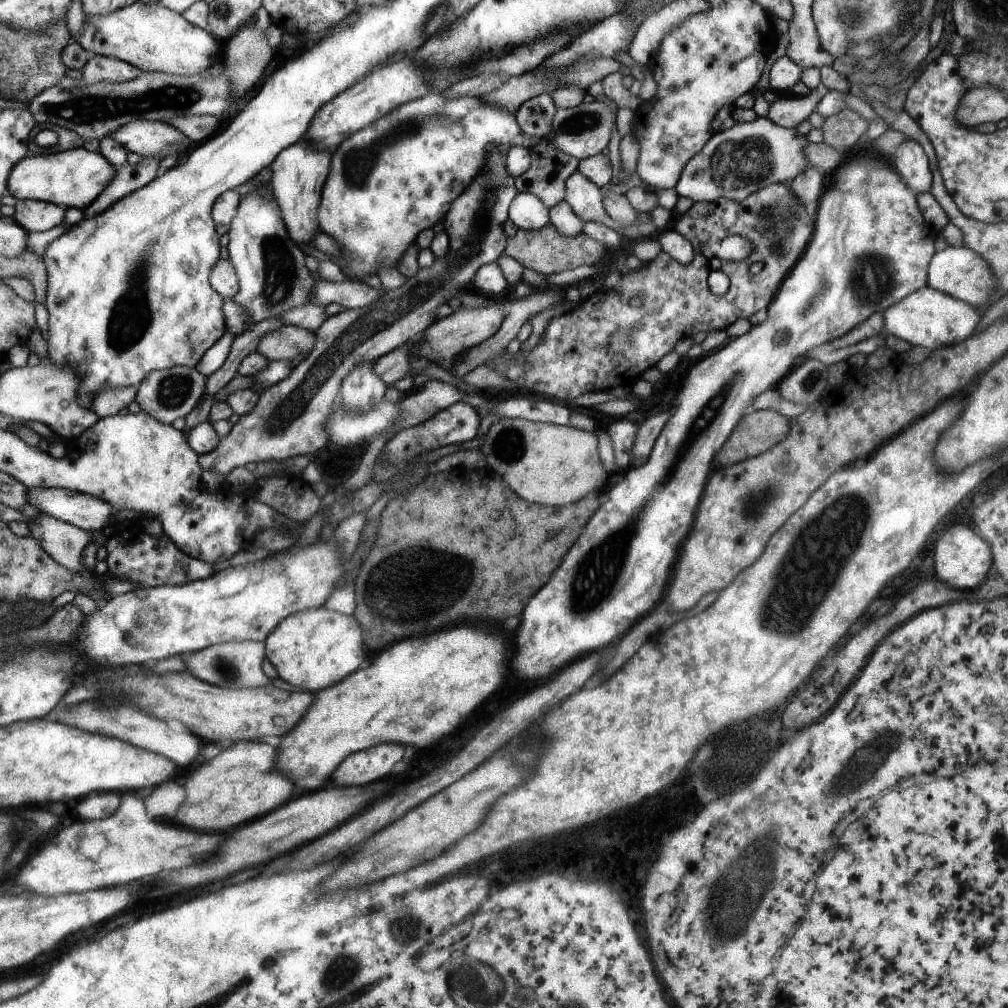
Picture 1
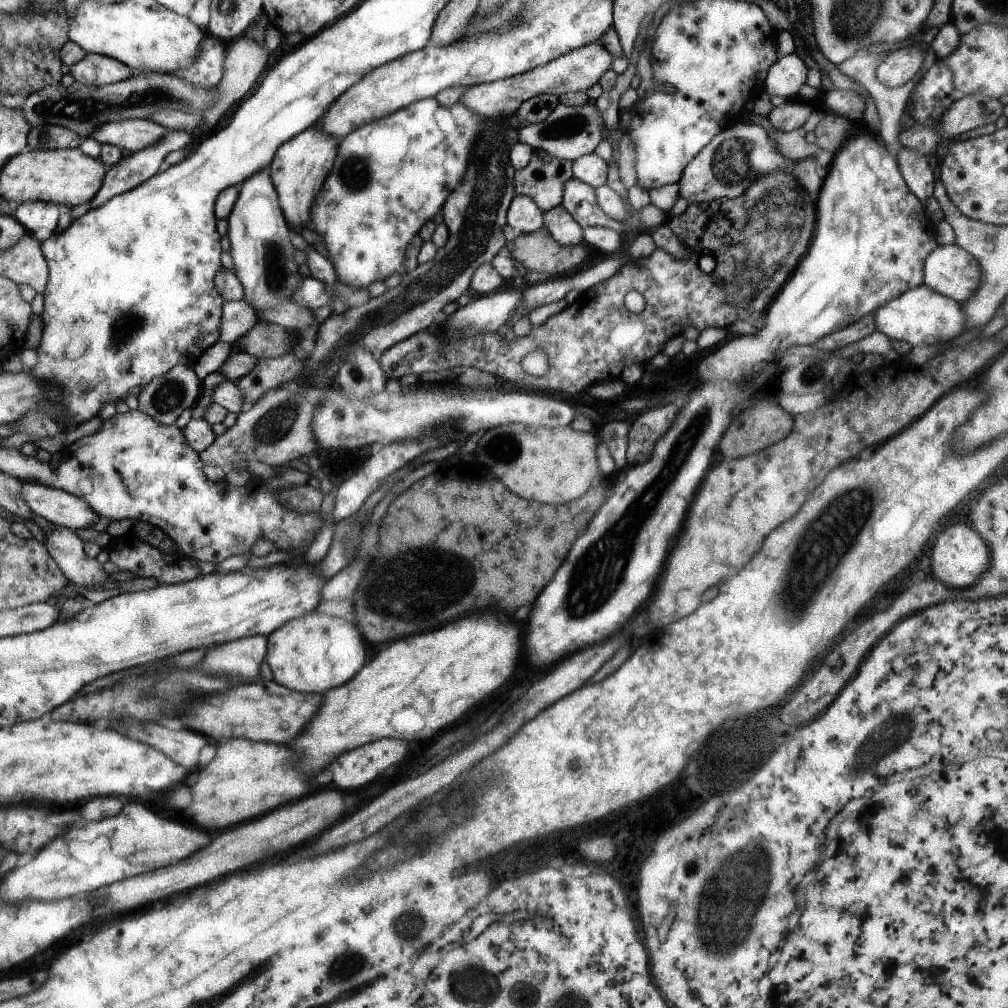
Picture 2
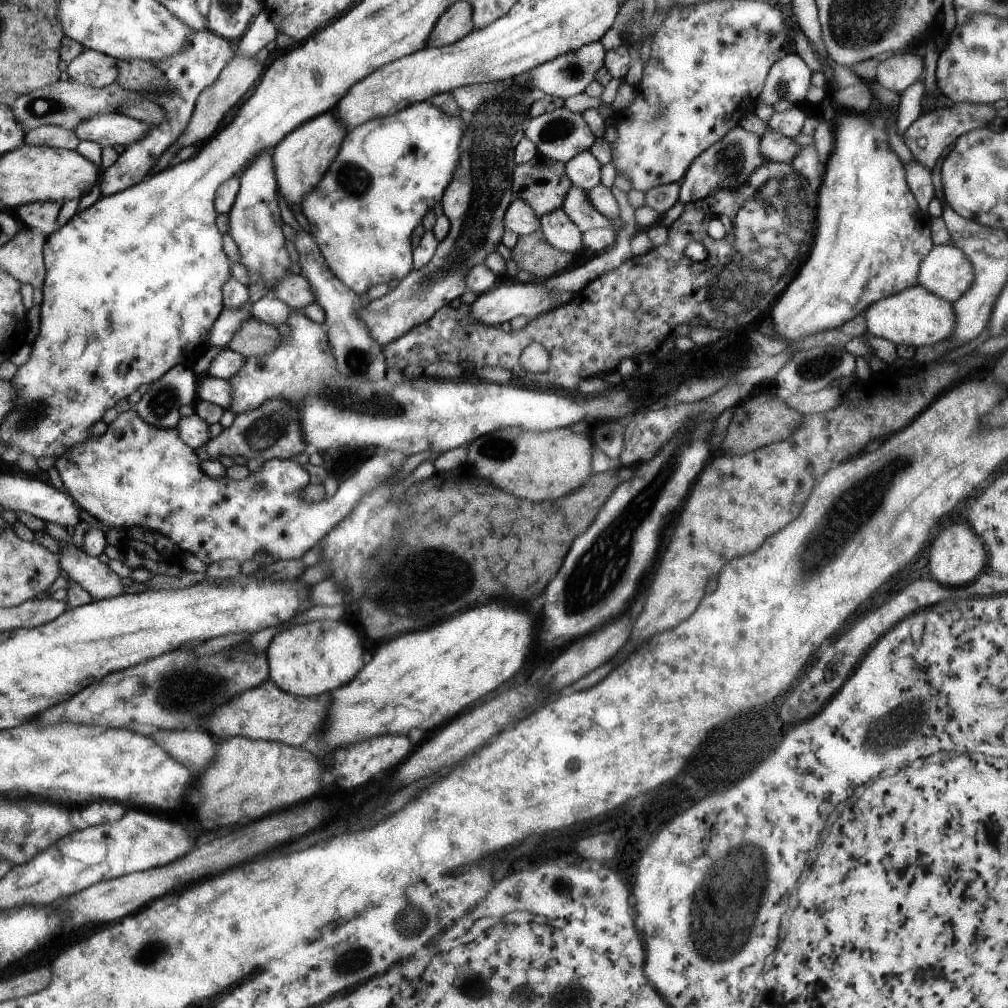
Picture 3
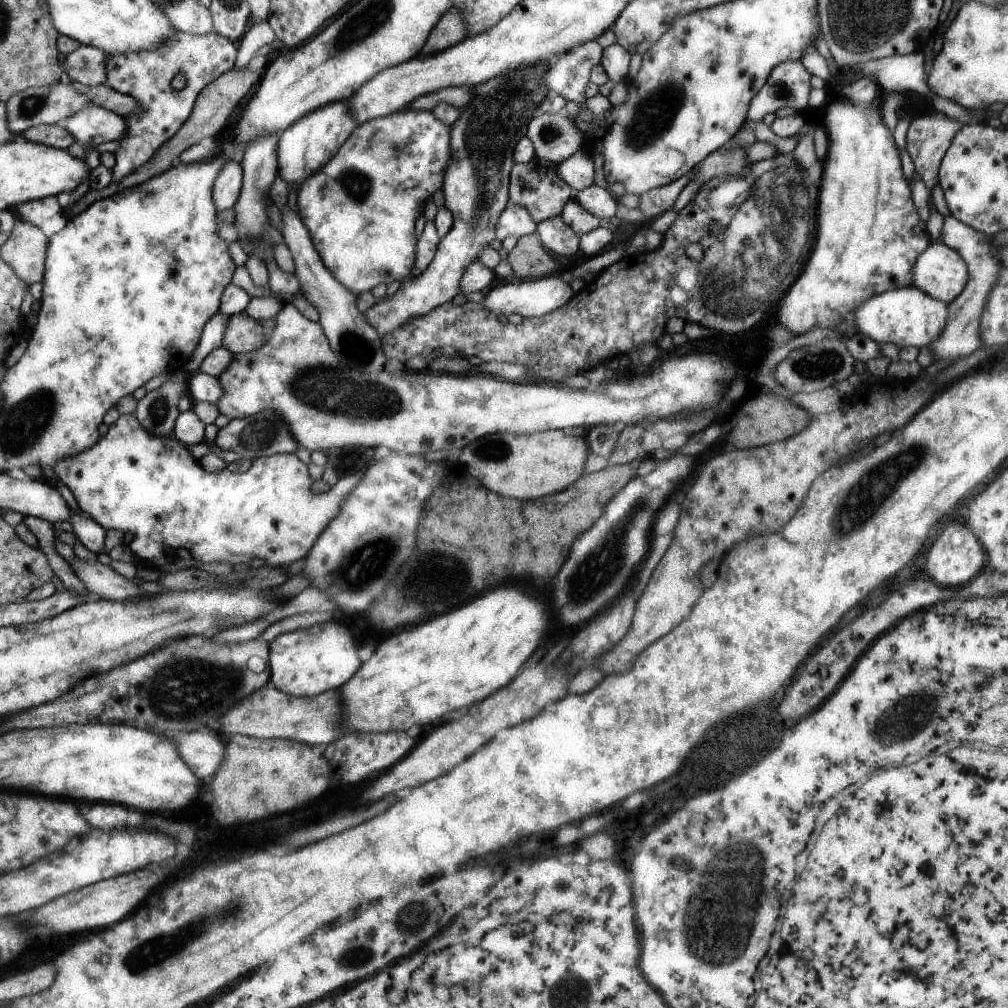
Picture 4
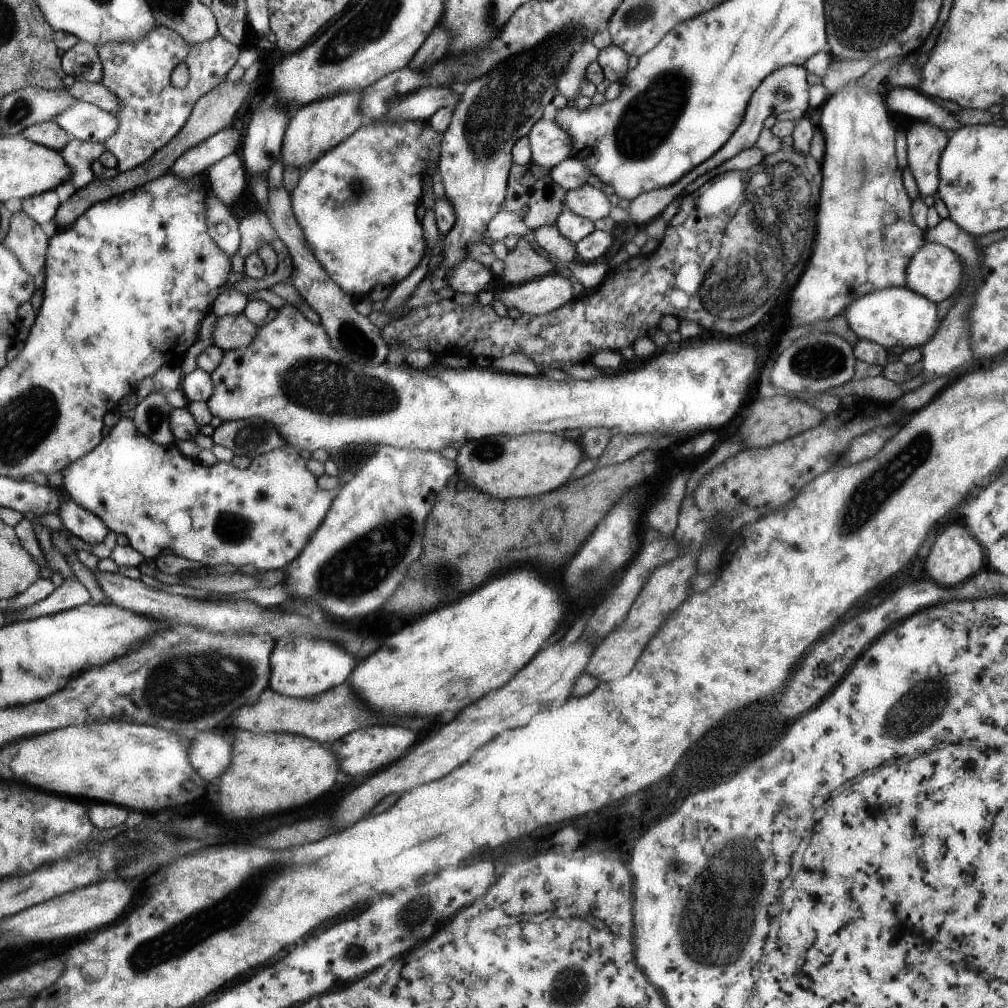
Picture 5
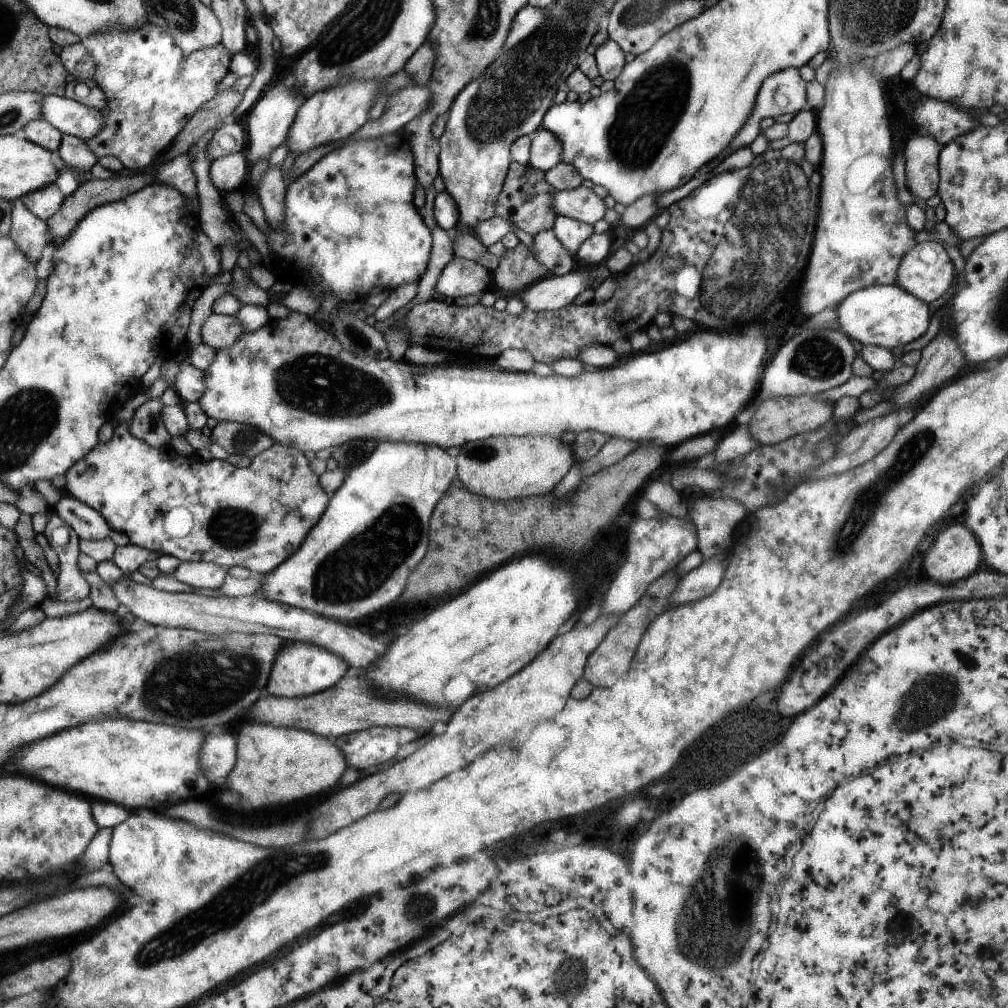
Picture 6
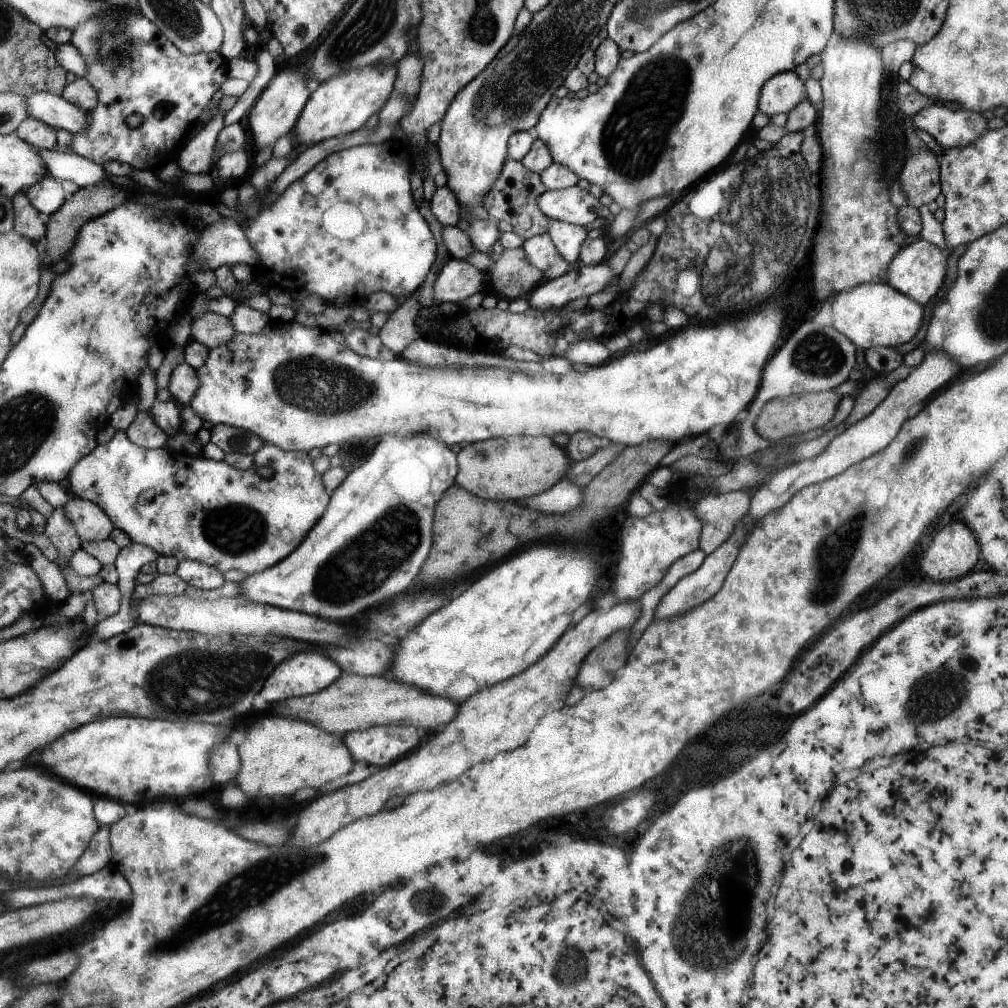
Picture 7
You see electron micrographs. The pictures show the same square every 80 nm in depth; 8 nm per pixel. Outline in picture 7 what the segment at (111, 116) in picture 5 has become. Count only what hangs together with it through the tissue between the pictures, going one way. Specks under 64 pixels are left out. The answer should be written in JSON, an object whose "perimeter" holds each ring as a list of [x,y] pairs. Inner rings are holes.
{"perimeter":[[[43,91],[31,95],[26,102],[29,103],[31,117],[42,120],[59,131],[66,130],[74,135],[88,131],[89,112],[69,102],[63,95]]]}

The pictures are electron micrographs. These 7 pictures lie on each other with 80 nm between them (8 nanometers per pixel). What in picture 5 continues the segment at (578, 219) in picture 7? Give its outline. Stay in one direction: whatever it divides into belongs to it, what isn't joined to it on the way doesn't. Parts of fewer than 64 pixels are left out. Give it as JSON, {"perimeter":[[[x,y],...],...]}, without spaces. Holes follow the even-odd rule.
{"perimeter":[[[587,183],[579,188],[565,191],[562,200],[562,210],[572,210],[575,214],[591,219],[593,222],[608,216],[609,208],[611,204],[607,196]]]}

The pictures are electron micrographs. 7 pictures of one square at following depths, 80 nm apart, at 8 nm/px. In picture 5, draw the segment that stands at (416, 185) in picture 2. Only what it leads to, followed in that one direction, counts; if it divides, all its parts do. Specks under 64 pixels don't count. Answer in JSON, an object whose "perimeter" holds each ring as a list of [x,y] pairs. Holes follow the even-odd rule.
{"perimeter":[[[421,119],[415,120],[398,120],[395,121],[383,121],[382,123],[365,123],[358,129],[355,129],[354,133],[351,133],[349,137],[341,142],[341,144],[334,146],[333,149],[327,152],[323,157],[315,161],[309,169],[302,170],[297,180],[297,185],[293,189],[290,195],[290,205],[296,218],[296,221],[301,227],[302,233],[305,237],[306,245],[310,250],[310,253],[314,254],[314,257],[318,260],[320,267],[327,273],[327,276],[332,278],[332,281],[343,291],[354,299],[365,297],[377,284],[381,286],[387,286],[390,288],[395,287],[400,280],[403,280],[405,276],[418,265],[418,262],[422,260],[421,250],[425,248],[425,242],[423,242],[423,230],[415,218],[415,208],[419,204],[419,198],[421,198],[421,174],[425,172],[427,168],[427,162],[431,160],[431,150],[442,142],[443,132],[436,131],[428,122],[428,120],[422,121]]]}

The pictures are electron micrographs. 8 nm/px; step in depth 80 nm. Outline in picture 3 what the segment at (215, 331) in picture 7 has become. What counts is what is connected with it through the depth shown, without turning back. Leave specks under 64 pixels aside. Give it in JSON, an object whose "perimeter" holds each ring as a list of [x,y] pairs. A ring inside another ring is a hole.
{"perimeter":[[[251,316],[233,331],[227,348],[244,357],[259,356],[270,353],[278,345],[279,340],[280,334],[274,323],[266,323]]]}

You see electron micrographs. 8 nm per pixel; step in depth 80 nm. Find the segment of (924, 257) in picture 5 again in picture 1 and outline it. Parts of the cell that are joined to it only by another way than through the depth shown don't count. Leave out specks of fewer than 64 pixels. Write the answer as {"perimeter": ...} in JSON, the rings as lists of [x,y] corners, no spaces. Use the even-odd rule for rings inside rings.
{"perimeter":[[[948,246],[930,258],[927,273],[927,286],[969,303],[974,307],[987,305],[996,292],[996,280],[989,266],[980,254],[967,247]]]}

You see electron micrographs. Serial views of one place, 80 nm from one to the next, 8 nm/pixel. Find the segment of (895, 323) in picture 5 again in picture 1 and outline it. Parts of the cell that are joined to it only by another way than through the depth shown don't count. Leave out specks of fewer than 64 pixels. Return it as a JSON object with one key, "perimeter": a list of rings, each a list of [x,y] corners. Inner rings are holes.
{"perimeter":[[[928,286],[902,298],[881,313],[885,334],[907,341],[911,346],[923,346],[929,351],[957,345],[973,336],[973,330],[981,317],[973,305]]]}

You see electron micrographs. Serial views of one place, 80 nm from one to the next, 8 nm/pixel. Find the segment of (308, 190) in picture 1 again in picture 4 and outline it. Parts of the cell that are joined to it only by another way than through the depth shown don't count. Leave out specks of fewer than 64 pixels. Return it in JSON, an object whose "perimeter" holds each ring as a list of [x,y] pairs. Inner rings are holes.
{"perimeter":[[[341,100],[310,112],[306,117],[292,122],[279,134],[277,146],[278,175],[287,184],[287,190],[291,187],[295,187],[297,190],[307,177],[321,169],[338,152],[338,148],[356,126],[357,122],[350,114],[346,100]]]}

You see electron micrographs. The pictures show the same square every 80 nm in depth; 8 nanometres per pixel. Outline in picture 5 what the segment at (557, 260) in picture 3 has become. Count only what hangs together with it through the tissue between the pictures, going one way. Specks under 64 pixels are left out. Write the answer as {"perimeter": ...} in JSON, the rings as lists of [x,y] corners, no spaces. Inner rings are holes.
{"perimeter":[[[518,237],[516,245],[507,251],[502,261],[504,268],[497,277],[509,285],[518,285],[555,272],[554,264],[537,254],[531,242],[524,237]]]}

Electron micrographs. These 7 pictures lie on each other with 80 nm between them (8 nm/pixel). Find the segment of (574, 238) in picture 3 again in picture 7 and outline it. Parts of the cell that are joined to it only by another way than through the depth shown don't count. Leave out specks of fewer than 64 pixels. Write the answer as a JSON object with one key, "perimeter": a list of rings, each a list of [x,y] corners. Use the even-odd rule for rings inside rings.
{"perimeter":[[[547,233],[524,239],[521,248],[528,261],[543,272],[545,279],[557,278],[569,268],[568,262],[556,251]]]}

